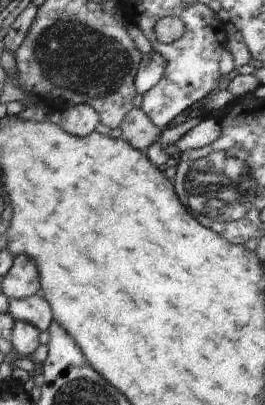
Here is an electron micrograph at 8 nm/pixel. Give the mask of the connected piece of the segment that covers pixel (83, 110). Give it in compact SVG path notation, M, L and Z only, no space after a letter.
M88 103L68 107L62 112L60 124L76 136L90 136L98 130L98 124L102 123L101 114L96 107Z

